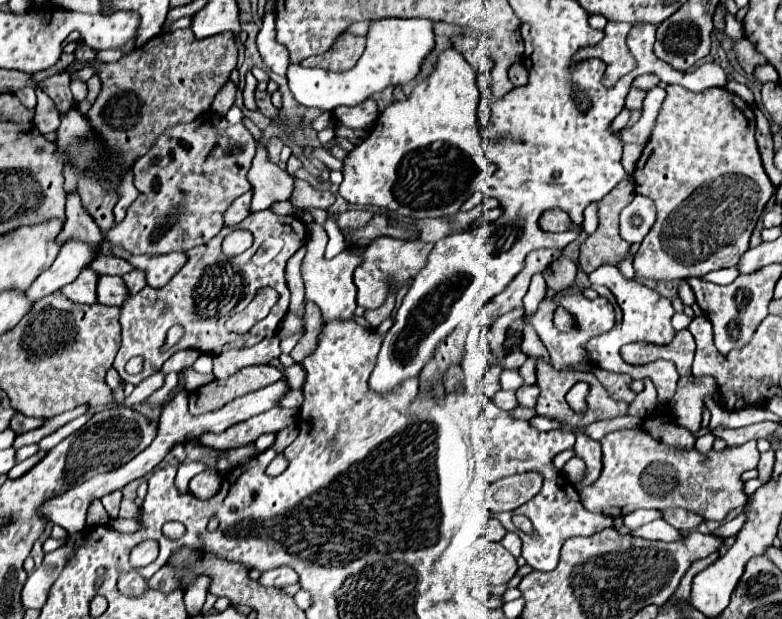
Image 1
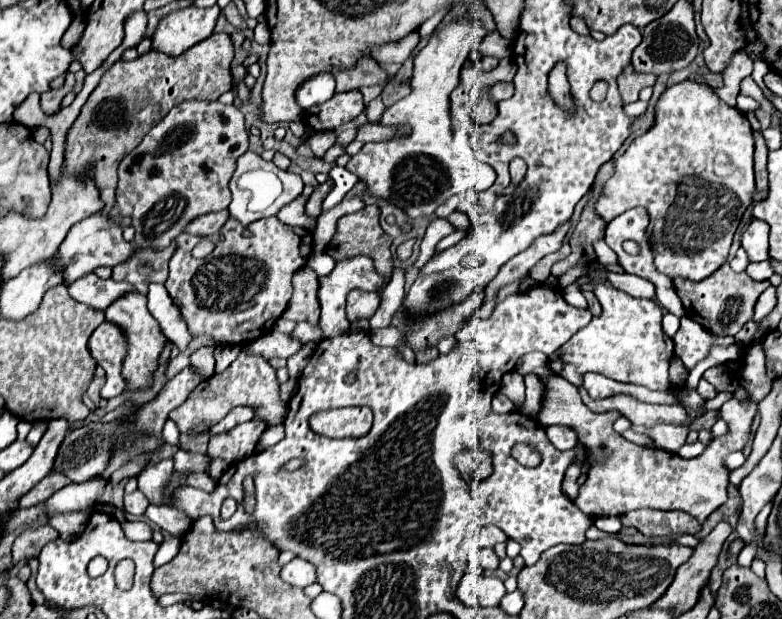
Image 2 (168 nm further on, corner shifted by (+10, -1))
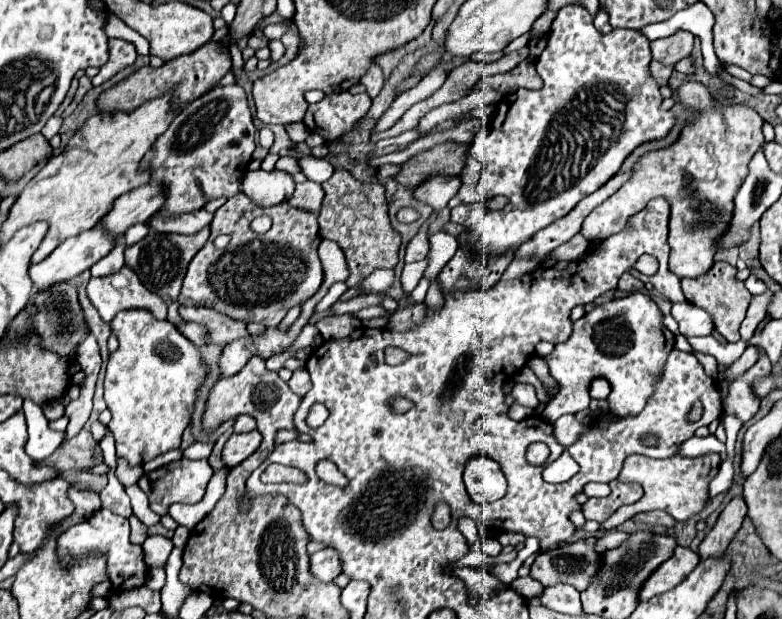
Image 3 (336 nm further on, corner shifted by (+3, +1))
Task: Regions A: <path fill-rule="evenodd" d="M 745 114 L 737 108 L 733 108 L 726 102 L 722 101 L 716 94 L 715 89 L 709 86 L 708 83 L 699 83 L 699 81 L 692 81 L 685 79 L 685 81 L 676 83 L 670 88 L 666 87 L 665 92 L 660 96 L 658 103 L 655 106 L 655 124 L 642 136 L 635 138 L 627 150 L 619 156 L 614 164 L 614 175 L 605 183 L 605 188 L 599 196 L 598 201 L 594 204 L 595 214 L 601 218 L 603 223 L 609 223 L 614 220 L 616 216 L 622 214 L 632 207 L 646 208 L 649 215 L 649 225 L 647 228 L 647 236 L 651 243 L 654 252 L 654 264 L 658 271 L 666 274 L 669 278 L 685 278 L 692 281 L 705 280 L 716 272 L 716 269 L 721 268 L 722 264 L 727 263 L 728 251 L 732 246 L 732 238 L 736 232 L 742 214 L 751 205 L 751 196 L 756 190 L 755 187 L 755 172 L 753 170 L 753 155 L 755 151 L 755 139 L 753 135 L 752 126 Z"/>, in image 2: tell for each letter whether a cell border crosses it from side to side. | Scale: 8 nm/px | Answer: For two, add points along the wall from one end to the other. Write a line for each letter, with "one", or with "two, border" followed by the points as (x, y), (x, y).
A: one

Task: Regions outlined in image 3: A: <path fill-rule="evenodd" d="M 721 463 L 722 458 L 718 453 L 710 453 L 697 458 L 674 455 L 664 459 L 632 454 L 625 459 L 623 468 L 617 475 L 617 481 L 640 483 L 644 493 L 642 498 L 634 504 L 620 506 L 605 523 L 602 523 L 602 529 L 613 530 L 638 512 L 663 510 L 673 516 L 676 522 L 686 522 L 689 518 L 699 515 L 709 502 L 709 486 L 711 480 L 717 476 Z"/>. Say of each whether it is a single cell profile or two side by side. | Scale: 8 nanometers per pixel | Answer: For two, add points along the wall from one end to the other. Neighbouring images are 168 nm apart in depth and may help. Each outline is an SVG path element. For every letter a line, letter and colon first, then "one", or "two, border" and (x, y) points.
A: one

